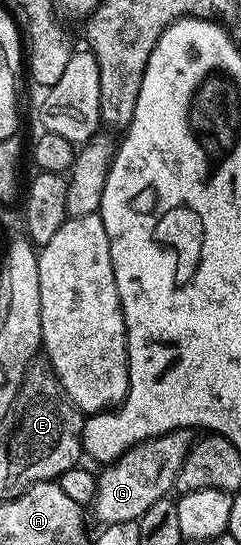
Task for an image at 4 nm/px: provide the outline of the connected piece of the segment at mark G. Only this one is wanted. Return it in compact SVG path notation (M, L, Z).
M179 428L127 448L111 466L105 467L96 477L96 498L90 505L101 525L139 521L154 502L165 499L175 489L178 470L182 470L193 443L193 429Z

